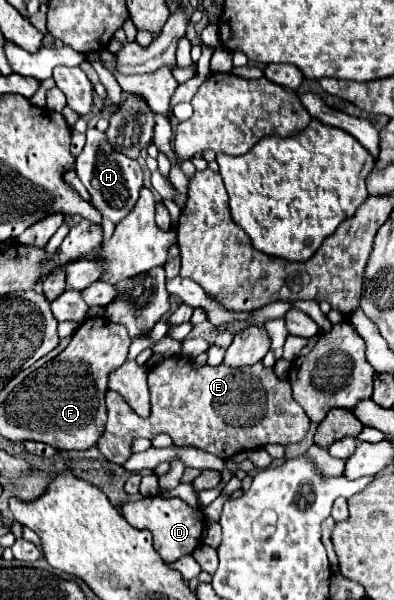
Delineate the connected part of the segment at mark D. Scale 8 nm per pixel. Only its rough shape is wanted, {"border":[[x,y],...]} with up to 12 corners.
{"border":[[145,497],[121,511],[153,535],[165,563],[201,543],[205,515],[181,499]]}

